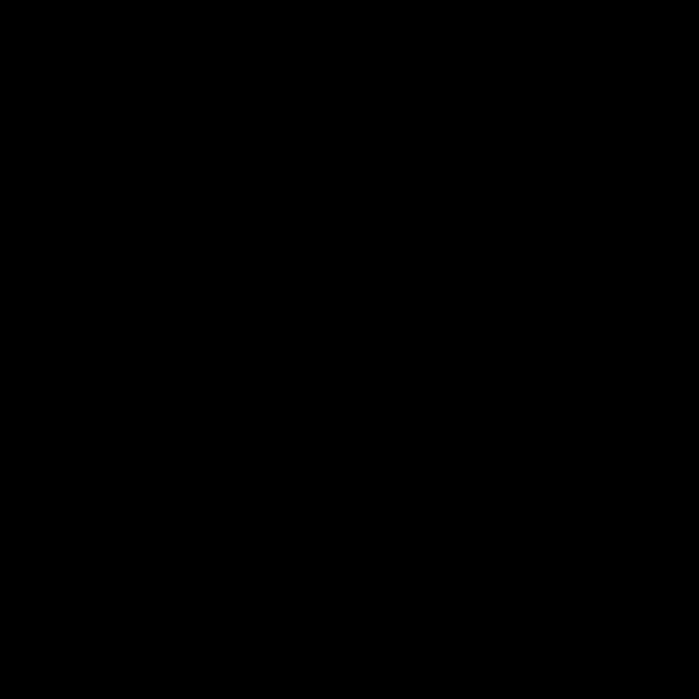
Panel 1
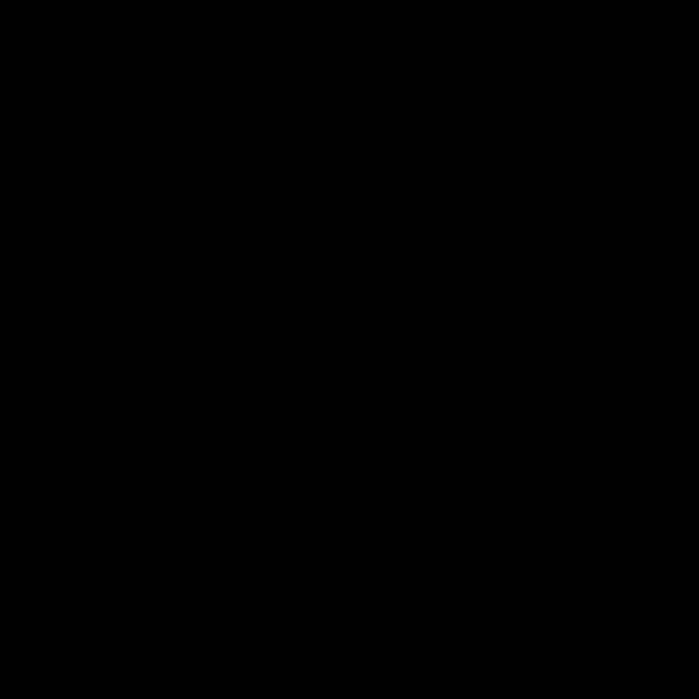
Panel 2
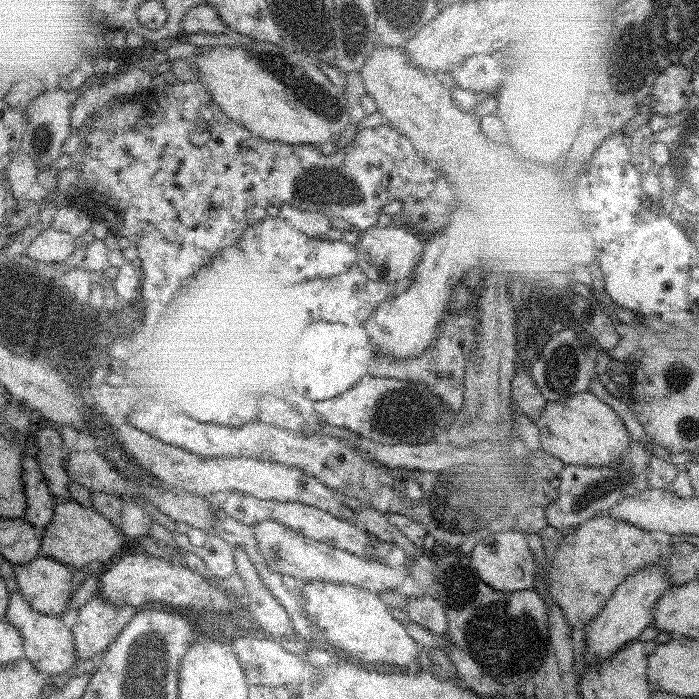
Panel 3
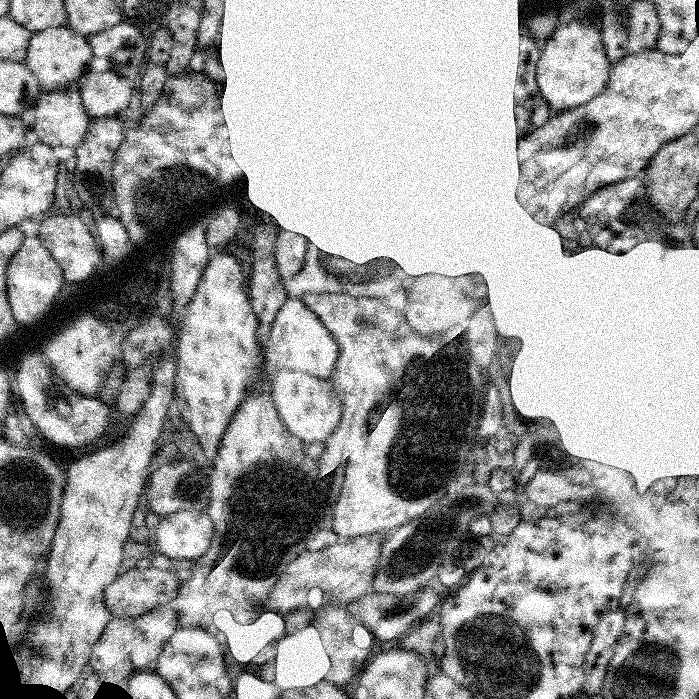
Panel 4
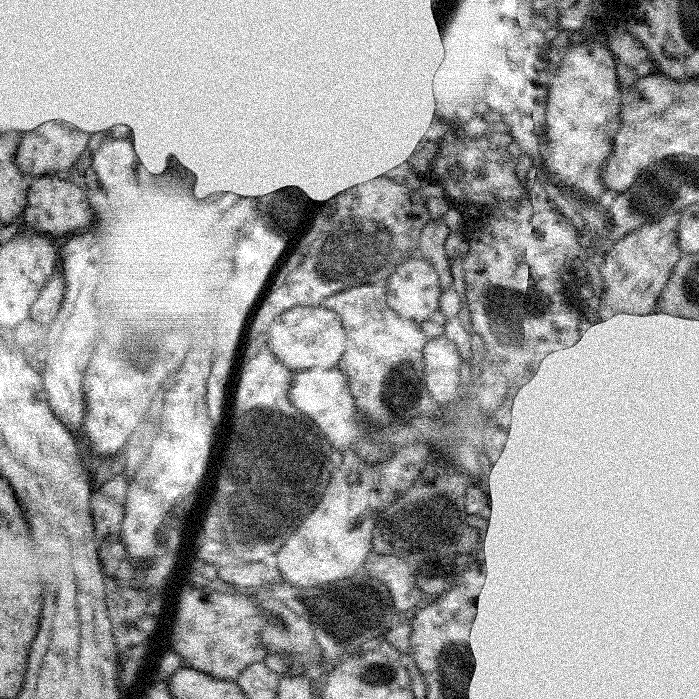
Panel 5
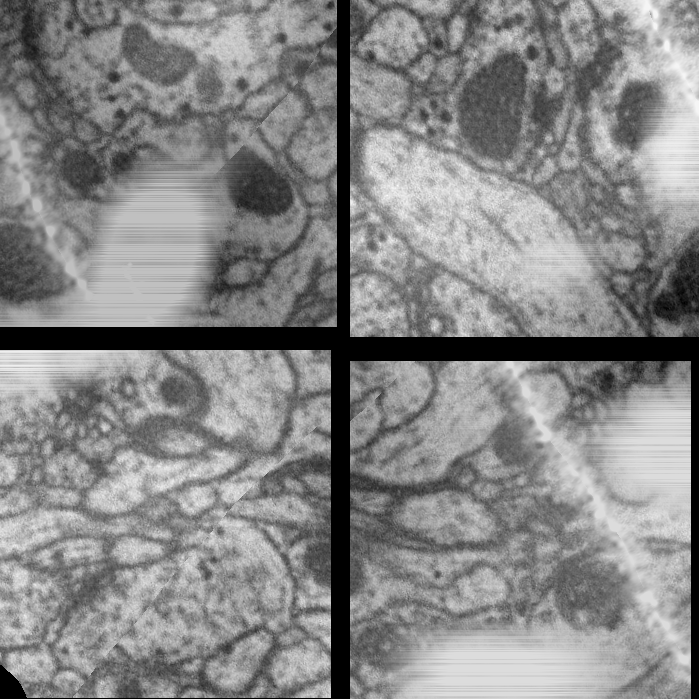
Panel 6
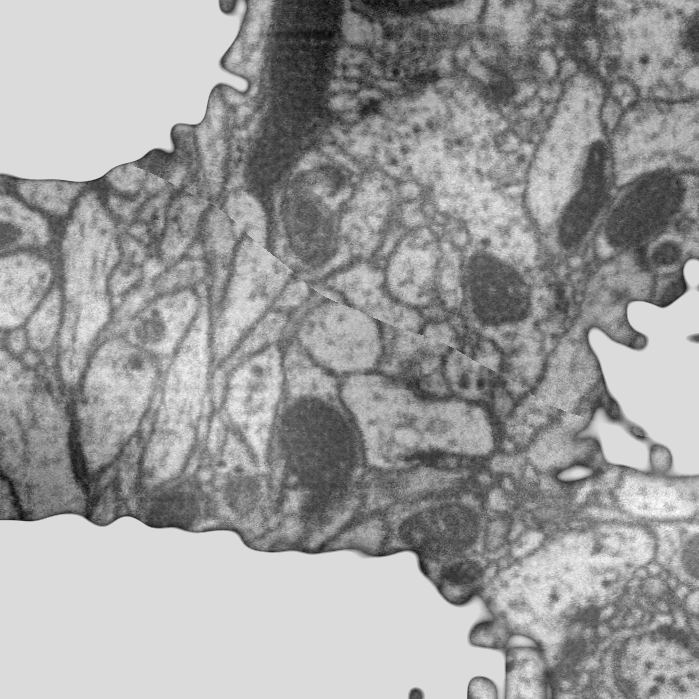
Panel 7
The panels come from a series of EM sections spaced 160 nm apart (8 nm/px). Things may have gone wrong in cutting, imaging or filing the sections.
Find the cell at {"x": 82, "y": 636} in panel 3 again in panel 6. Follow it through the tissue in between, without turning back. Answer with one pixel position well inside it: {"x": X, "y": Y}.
{"x": 291, "y": 666}

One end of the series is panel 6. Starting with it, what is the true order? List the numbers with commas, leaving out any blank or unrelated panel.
6, 4, 5, 7, 3

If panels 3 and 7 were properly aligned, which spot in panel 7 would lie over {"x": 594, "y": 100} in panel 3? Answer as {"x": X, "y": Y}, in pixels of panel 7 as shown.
{"x": 667, "y": 533}

